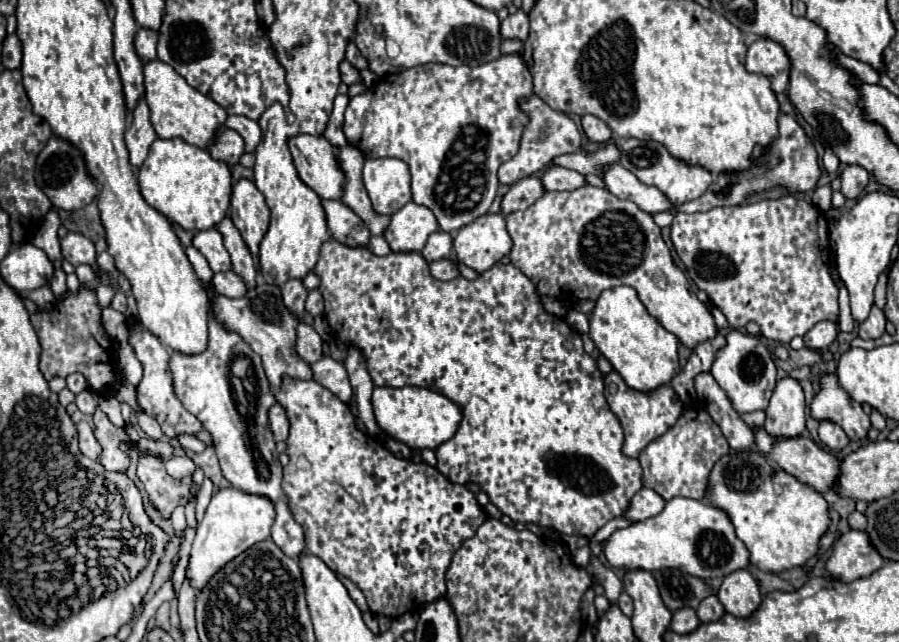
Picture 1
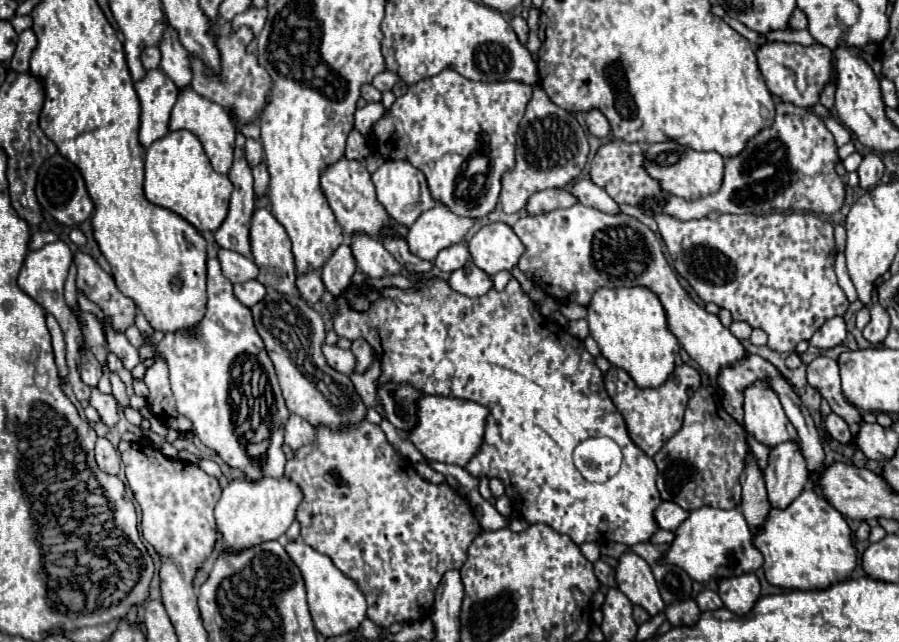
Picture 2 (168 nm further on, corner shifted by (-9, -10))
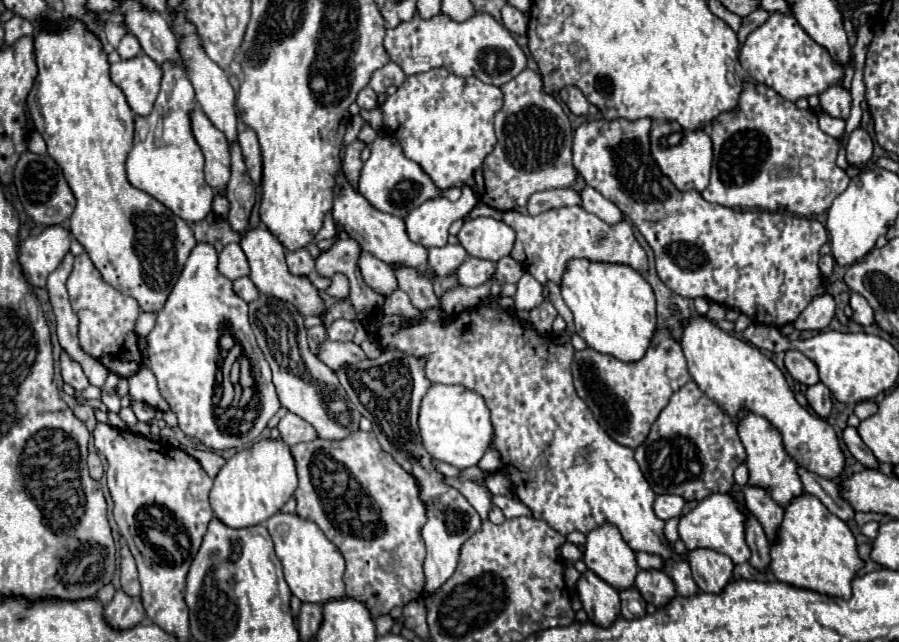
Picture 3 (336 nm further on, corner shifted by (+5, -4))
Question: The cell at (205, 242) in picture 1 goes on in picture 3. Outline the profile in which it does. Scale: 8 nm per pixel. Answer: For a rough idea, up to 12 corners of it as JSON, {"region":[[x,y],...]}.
{"region":[[240,244],[218,254],[218,272],[228,280],[248,276]]}

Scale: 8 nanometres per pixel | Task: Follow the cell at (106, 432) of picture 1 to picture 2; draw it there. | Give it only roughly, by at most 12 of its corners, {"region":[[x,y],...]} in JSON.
{"region":[[92,388],[90,404],[106,426],[116,426],[118,408],[112,394]]}

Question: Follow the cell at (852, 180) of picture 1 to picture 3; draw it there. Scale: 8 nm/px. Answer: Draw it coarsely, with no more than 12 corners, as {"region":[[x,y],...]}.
{"region":[[862,128],[850,134],[846,160],[864,166],[872,158],[872,140]]}

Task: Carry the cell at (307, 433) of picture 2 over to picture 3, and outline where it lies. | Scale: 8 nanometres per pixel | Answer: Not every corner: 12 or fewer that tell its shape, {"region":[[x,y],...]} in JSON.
{"region":[[288,412],[278,430],[288,446],[310,442],[316,430],[296,414]]}

